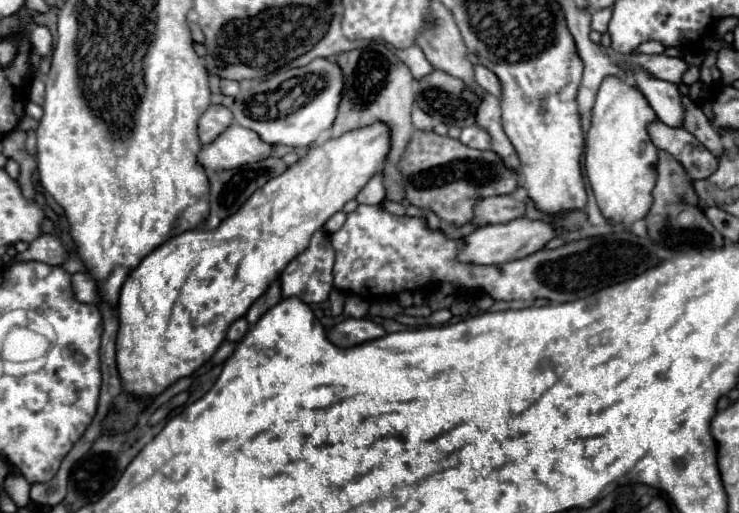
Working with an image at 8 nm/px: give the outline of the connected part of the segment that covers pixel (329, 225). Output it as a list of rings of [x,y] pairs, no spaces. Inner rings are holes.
[[[343,211],[335,213],[335,215],[325,223],[325,227],[323,227],[323,229],[325,229],[327,233],[335,233],[335,231],[339,231],[339,229],[343,227],[343,223],[345,223],[345,217],[347,217],[347,215],[345,215]]]

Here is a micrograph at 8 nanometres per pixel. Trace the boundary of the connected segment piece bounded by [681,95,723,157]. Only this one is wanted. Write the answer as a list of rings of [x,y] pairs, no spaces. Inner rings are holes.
[[[681,95],[681,99],[683,99],[683,105],[685,105],[683,129],[687,129],[691,135],[695,135],[713,155],[719,157],[723,153],[723,145],[721,145],[719,133],[713,129],[711,121],[705,117],[701,107],[693,99],[689,99],[687,95]]]

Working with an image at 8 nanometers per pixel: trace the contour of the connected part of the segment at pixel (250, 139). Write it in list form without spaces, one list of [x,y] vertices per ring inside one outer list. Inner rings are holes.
[[[233,123],[211,145],[205,145],[199,153],[199,163],[205,169],[221,171],[235,169],[247,163],[263,161],[271,155],[273,145],[259,141],[259,135],[239,123]]]

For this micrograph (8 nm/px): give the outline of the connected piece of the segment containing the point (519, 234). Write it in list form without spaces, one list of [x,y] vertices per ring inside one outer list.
[[[519,217],[519,219],[513,219],[509,223],[485,225],[485,227],[479,227],[475,233],[471,233],[463,239],[463,245],[459,247],[459,261],[499,265],[499,263],[507,263],[513,259],[523,259],[523,257],[543,249],[555,235],[557,235],[557,229],[553,227],[553,223],[543,221],[543,219]]]

